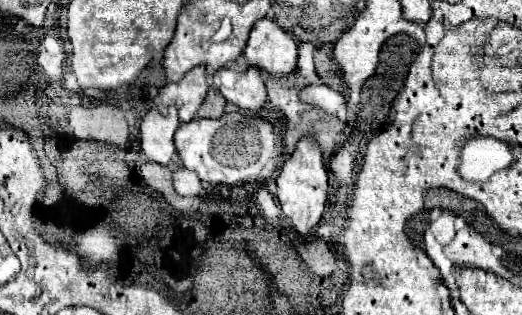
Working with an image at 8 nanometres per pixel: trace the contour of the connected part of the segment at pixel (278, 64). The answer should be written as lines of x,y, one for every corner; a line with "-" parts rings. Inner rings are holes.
260,18
248,36
244,56
272,76
288,76
296,68
296,42
272,18

